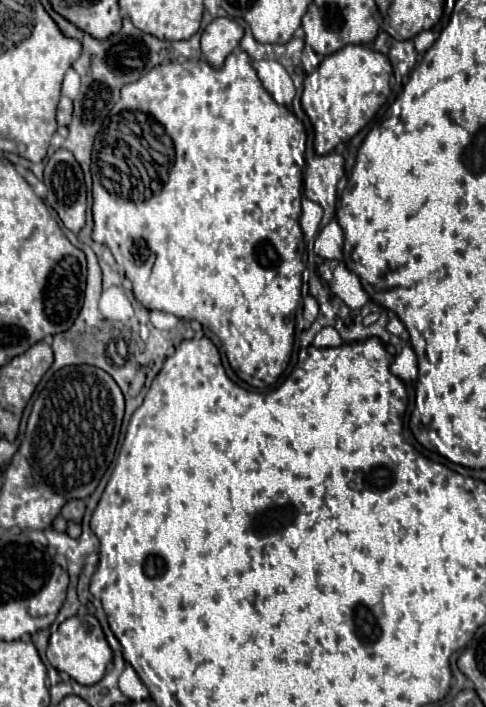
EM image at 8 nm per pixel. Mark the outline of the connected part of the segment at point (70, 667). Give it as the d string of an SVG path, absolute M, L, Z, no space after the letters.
M72 615L60 623L56 633L52 633L46 657L52 667L68 673L80 685L96 685L112 661L112 649L106 643L102 627L94 615Z

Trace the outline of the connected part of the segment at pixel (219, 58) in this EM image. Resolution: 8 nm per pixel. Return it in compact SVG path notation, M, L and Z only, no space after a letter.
M216 17L204 31L202 31L202 53L206 61L214 67L222 67L224 59L240 45L244 29L228 19Z

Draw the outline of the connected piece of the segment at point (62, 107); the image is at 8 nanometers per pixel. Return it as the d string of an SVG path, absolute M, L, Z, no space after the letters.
M62 95L60 97L60 103L58 103L58 113L56 113L58 125L68 125L70 123L70 117L72 117L72 101Z

